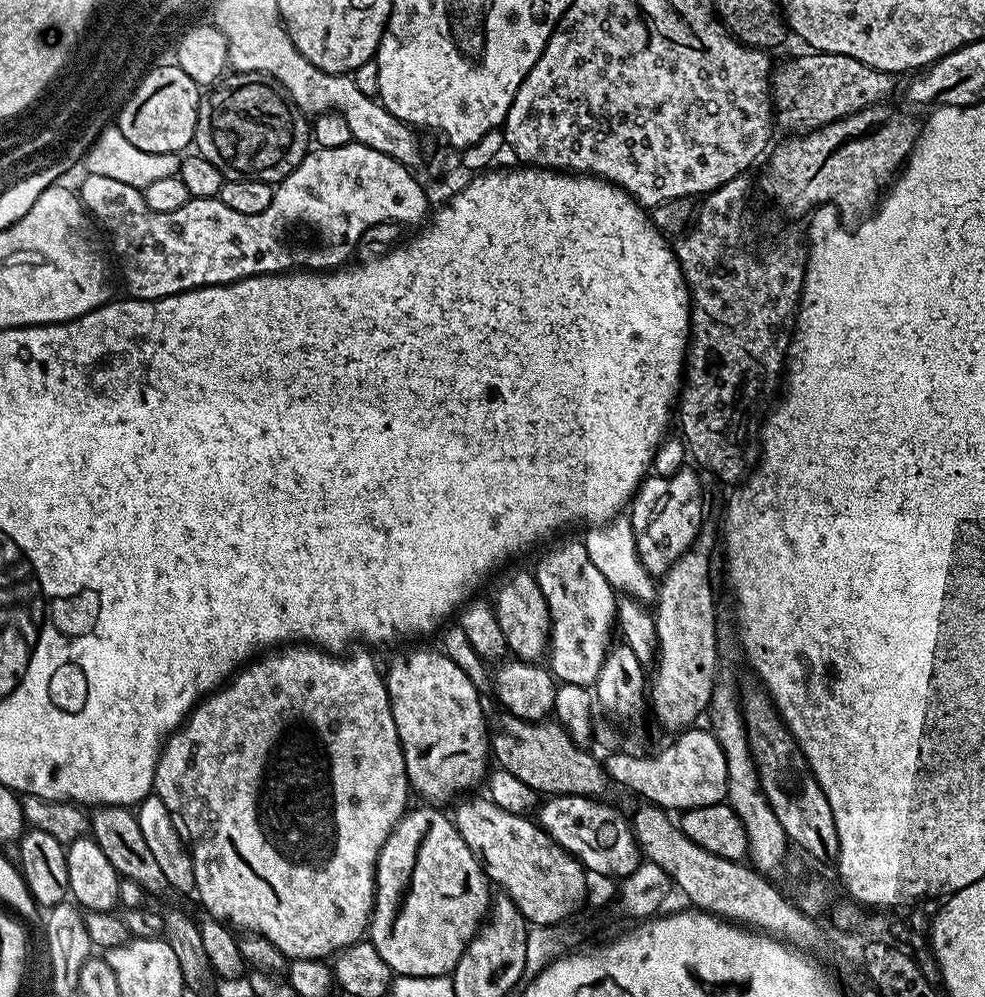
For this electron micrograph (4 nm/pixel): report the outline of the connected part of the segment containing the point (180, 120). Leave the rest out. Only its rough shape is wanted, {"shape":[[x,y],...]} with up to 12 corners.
{"shape":[[179,64],[149,67],[119,128],[138,150],[183,153],[201,99]]}

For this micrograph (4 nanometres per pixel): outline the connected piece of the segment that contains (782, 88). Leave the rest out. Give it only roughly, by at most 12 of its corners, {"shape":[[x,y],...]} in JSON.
{"shape":[[813,51],[777,63],[775,123],[813,132],[883,105],[893,73]]}

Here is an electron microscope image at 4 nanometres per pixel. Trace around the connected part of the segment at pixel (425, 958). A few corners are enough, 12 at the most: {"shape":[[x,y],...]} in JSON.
{"shape":[[405,811],[366,936],[397,976],[448,976],[490,881],[455,823]]}

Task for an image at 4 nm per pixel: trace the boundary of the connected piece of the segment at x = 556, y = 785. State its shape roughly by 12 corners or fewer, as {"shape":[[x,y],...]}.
{"shape":[[555,719],[490,720],[495,763],[538,794],[603,797],[609,773]]}

